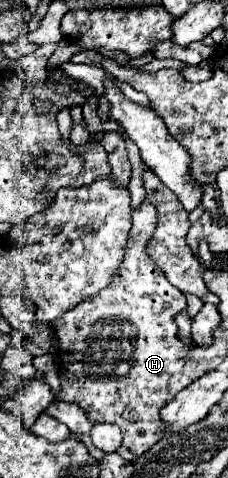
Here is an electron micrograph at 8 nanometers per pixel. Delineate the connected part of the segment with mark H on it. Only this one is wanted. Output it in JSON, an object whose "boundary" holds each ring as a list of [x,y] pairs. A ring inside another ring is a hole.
{"boundary":[[[147,200],[133,212],[133,228],[125,244],[125,256],[115,276],[111,278],[111,284],[101,290],[101,294],[87,298],[85,306],[75,306],[73,310],[61,314],[57,322],[53,322],[53,332],[61,352],[57,354],[61,380],[57,400],[77,404],[87,412],[87,418],[91,422],[117,424],[123,434],[123,446],[131,454],[143,454],[163,438],[163,420],[159,416],[159,410],[165,406],[165,402],[173,400],[181,388],[189,384],[185,382],[185,372],[181,370],[181,354],[195,346],[194,343],[186,346],[183,344],[179,328],[175,324],[175,316],[187,306],[185,294],[169,284],[165,274],[161,274],[161,270],[157,270],[157,266],[153,266],[151,258],[145,254],[145,246],[153,234],[153,226],[157,226],[155,212],[157,210],[153,210],[153,204]]]}

